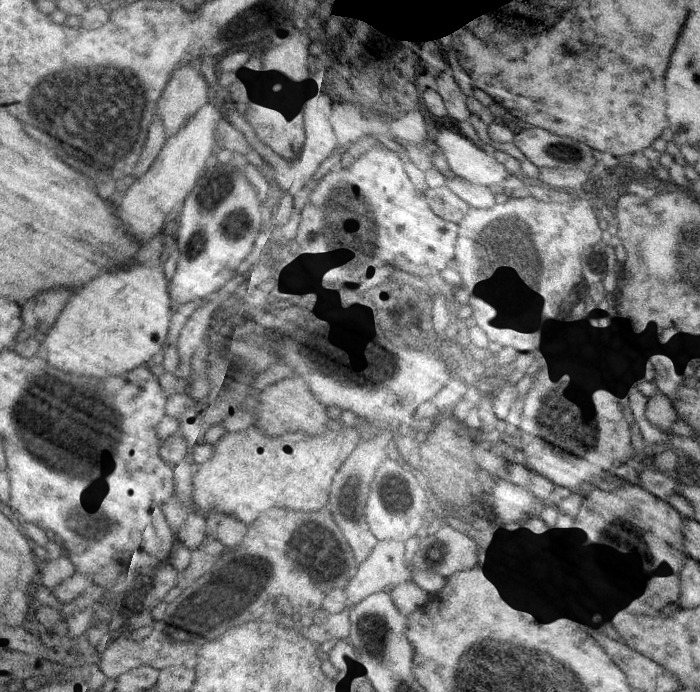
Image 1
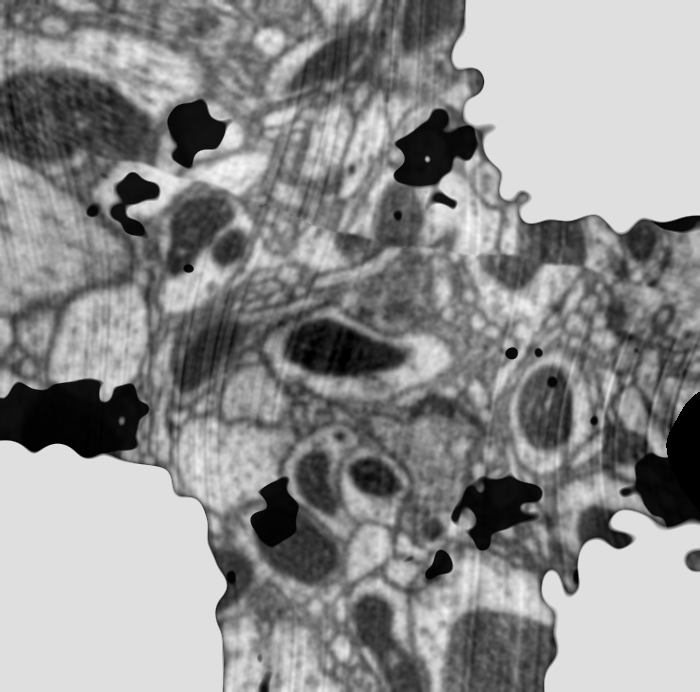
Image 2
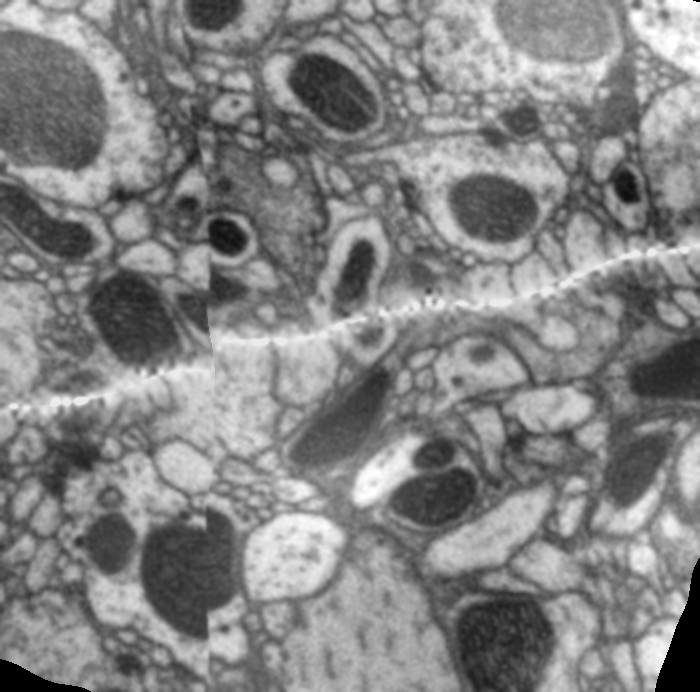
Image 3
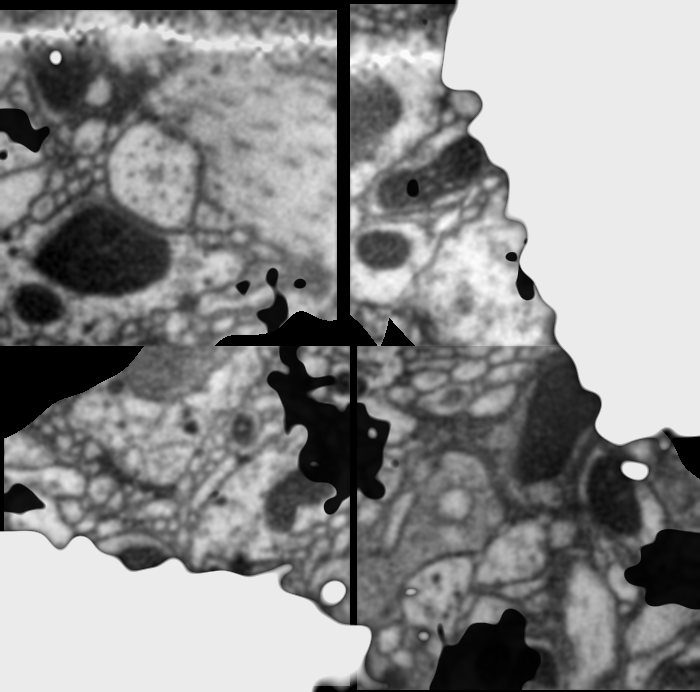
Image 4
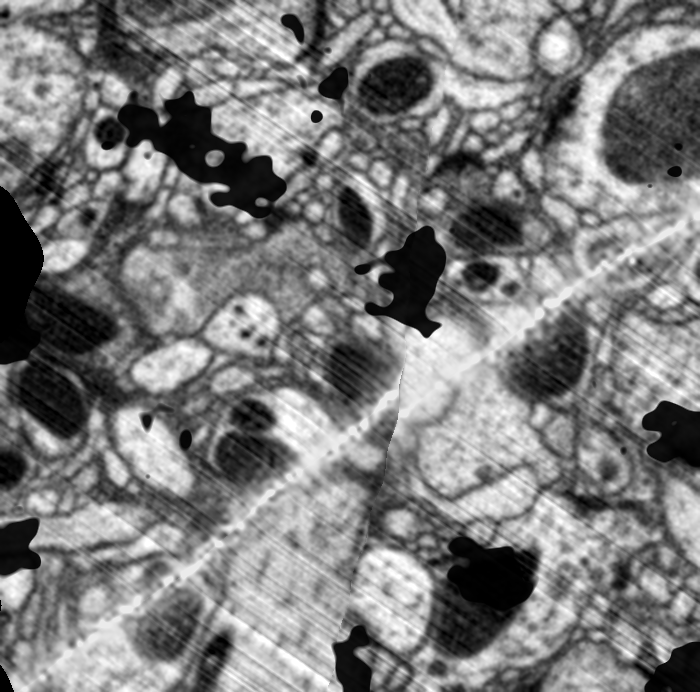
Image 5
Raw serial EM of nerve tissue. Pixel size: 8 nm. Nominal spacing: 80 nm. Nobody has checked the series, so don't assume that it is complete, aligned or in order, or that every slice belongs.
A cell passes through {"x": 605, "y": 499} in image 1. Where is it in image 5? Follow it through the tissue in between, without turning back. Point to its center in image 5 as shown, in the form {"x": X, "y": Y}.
{"x": 487, "y": 23}

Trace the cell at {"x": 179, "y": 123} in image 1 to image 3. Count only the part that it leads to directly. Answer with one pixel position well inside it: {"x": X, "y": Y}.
{"x": 550, "y": 566}

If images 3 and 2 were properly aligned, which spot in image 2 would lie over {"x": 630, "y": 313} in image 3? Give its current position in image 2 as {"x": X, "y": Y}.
{"x": 467, "y": 90}

